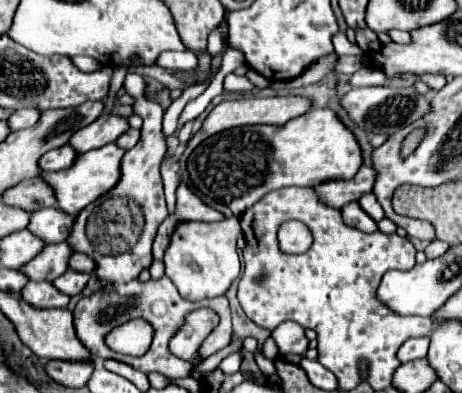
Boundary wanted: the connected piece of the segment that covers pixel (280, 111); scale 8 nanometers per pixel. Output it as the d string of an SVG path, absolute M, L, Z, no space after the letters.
M273 96L273 98L245 98L245 100L221 102L209 112L209 116L203 122L203 128L191 138L191 142L187 144L185 152L179 158L187 158L205 138L209 138L217 132L223 132L223 130L229 130L235 126L247 126L247 124L277 124L277 126L281 126L293 118L303 116L305 112L309 112L311 106L313 106L313 102L307 96Z

